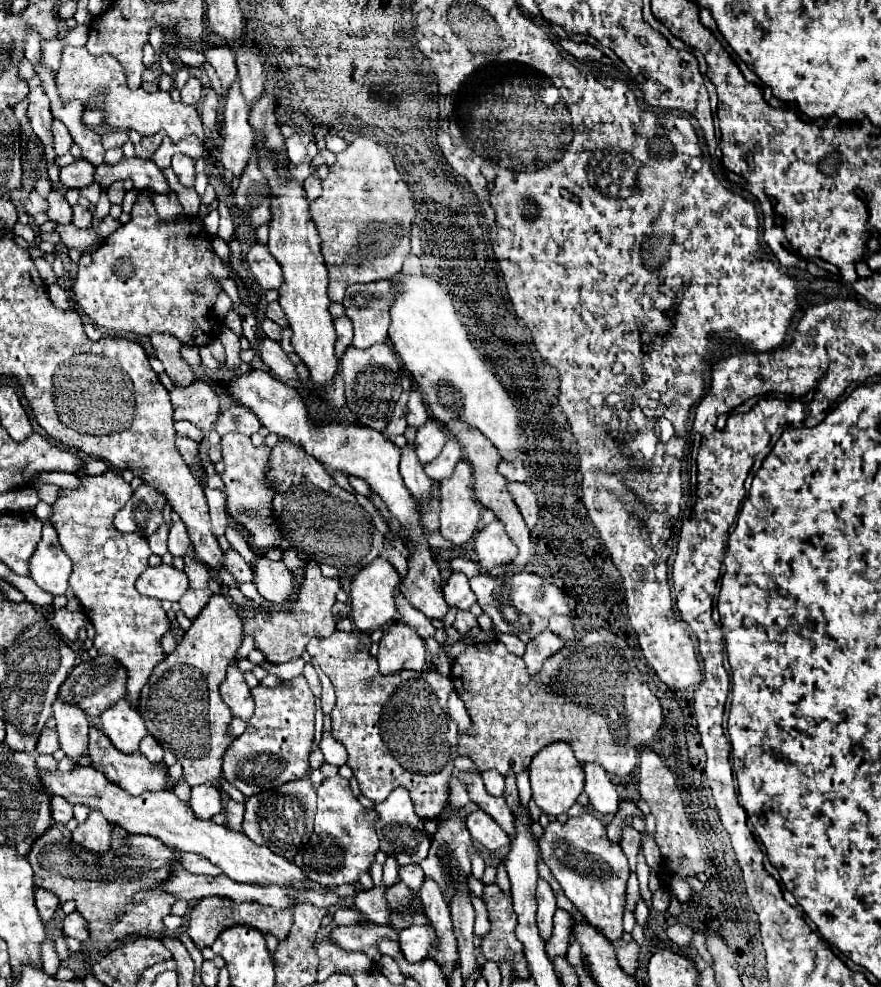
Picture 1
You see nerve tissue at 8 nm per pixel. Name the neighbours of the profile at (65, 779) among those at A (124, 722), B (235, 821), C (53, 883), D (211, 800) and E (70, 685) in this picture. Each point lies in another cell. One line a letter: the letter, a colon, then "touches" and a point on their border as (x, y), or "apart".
A: apart
B: touches (230, 829)
C: touches (155, 837)
D: touches (195, 816)
E: apart

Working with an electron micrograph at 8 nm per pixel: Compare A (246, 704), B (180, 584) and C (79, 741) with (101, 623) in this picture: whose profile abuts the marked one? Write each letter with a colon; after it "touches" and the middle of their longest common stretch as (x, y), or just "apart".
A: apart
B: touches (141, 592)
C: apart

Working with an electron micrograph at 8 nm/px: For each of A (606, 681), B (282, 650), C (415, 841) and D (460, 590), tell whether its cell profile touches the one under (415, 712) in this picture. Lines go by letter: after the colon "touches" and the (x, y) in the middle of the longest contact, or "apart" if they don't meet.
A: touches (457, 744)
B: touches (318, 637)
C: touches (410, 800)
D: apart

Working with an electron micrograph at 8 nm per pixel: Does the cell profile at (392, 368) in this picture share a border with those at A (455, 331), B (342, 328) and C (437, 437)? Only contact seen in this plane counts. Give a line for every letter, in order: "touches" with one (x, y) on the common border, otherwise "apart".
A: touches (396, 354)
B: touches (344, 351)
C: apart

